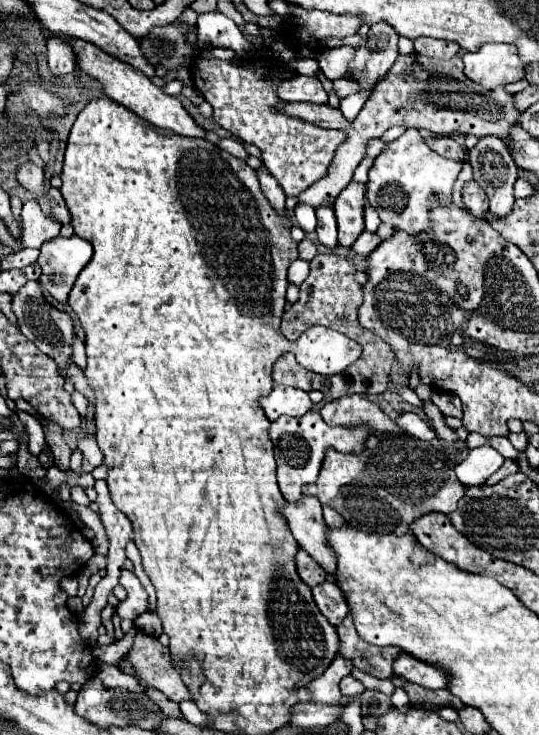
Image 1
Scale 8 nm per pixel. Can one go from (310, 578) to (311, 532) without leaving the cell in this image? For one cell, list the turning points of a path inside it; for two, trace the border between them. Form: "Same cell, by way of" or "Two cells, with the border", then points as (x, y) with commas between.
Two cells, with the border (299, 549), (303, 549), (312, 559), (315, 559), (320, 564), (320, 567), (327, 571), (328, 577)

